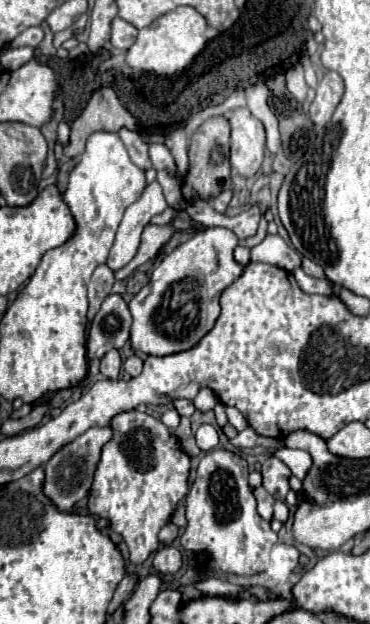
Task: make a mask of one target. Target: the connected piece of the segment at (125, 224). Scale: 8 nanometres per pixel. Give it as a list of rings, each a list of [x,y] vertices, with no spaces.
[[[159,182],[147,184],[143,190],[143,196],[125,210],[125,216],[119,224],[119,230],[107,260],[107,266],[111,270],[119,270],[133,260],[141,244],[143,228],[151,222],[155,214],[161,214],[165,208],[167,208],[167,202],[165,202],[161,184]]]

